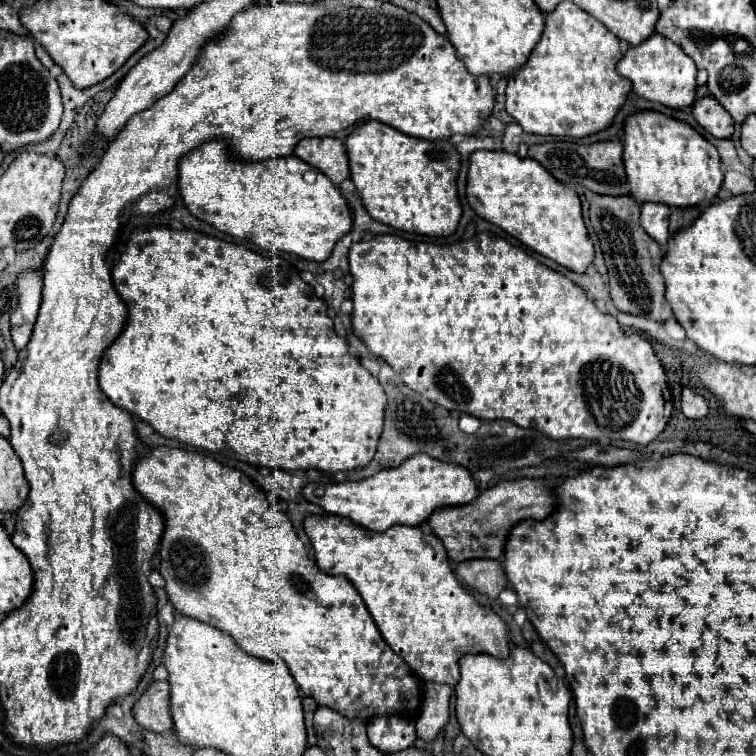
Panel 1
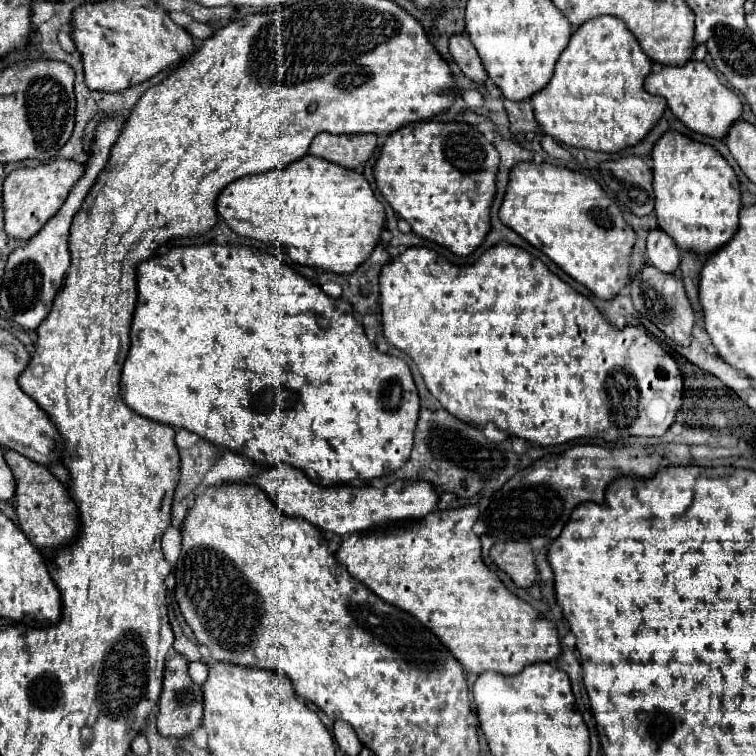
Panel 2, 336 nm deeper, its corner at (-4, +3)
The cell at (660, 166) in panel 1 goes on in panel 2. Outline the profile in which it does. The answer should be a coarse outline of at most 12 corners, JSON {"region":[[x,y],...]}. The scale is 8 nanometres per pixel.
{"region":[[710,144],[652,148],[654,212],[682,250],[738,230],[740,184]]}

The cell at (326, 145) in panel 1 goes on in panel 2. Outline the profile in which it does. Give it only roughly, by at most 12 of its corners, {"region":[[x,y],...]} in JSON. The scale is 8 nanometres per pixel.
{"region":[[320,132],[310,154],[354,170],[372,156],[376,134]]}

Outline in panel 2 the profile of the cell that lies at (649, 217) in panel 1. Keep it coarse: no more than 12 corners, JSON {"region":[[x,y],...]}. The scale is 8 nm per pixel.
{"region":[[660,228],[648,230],[648,262],[676,272],[680,248]]}

